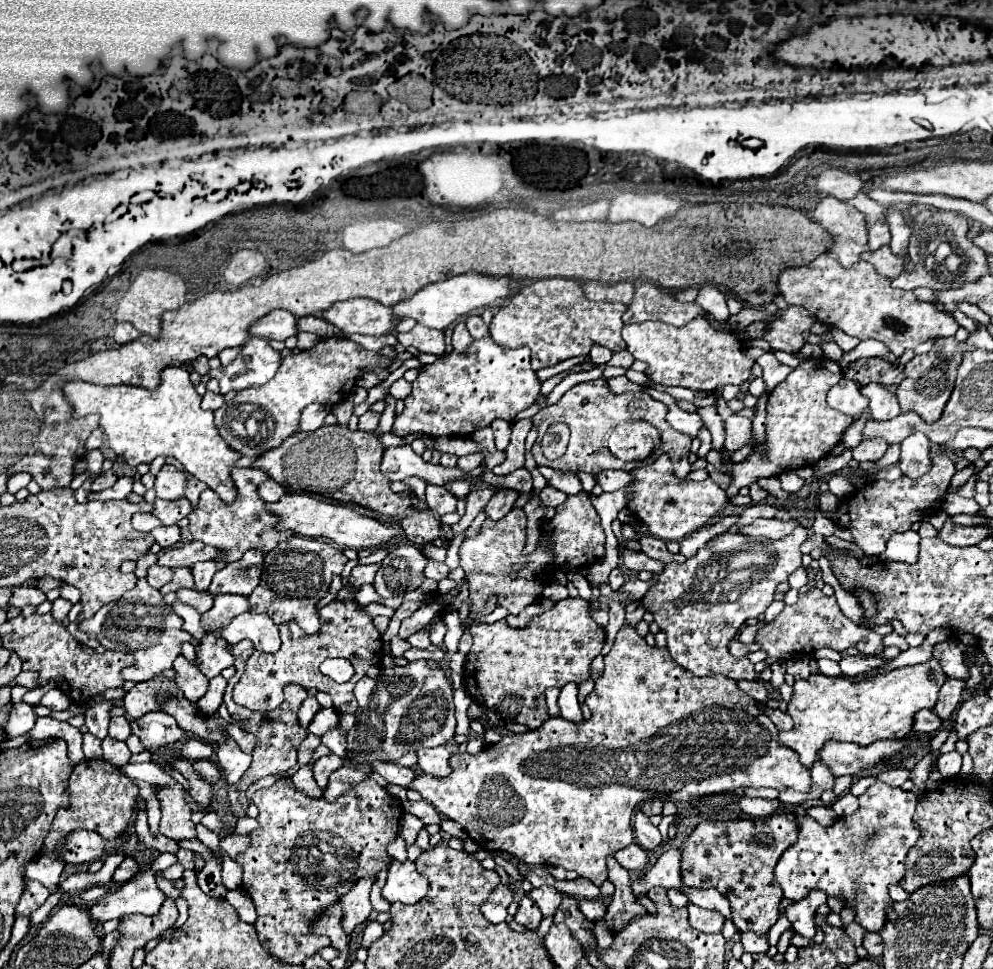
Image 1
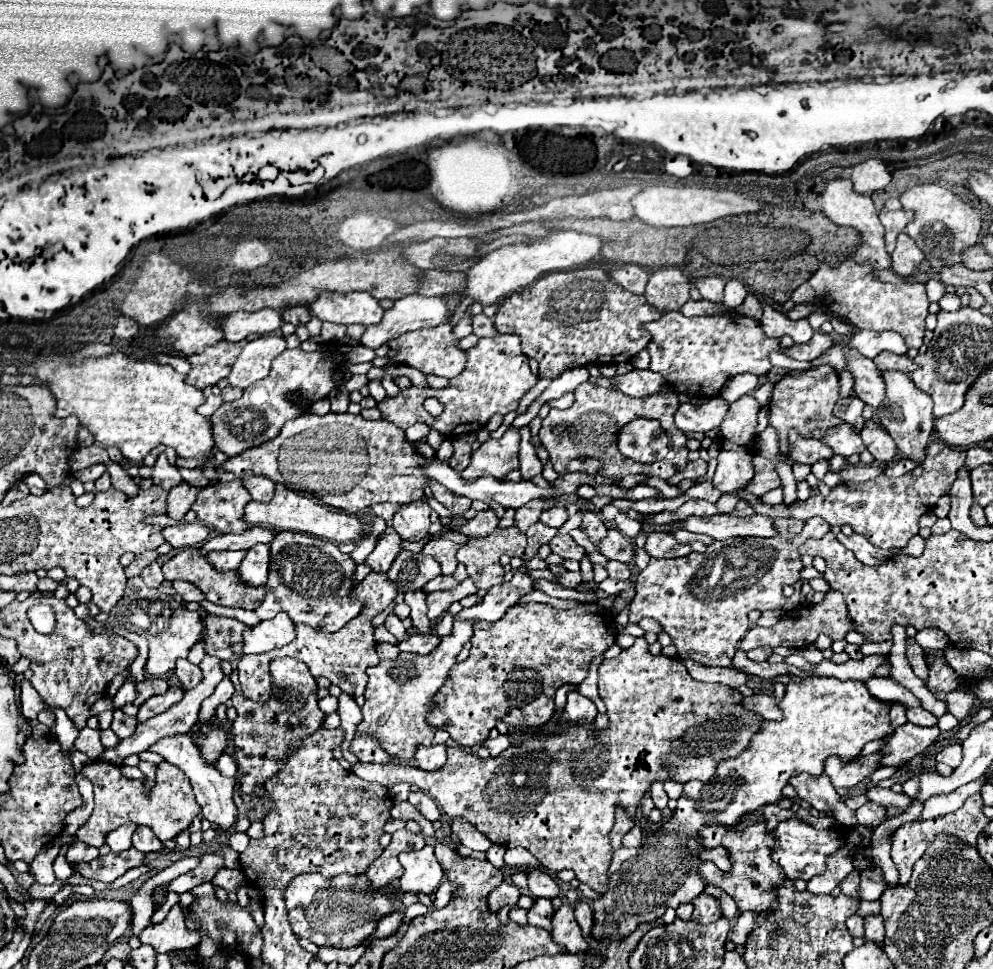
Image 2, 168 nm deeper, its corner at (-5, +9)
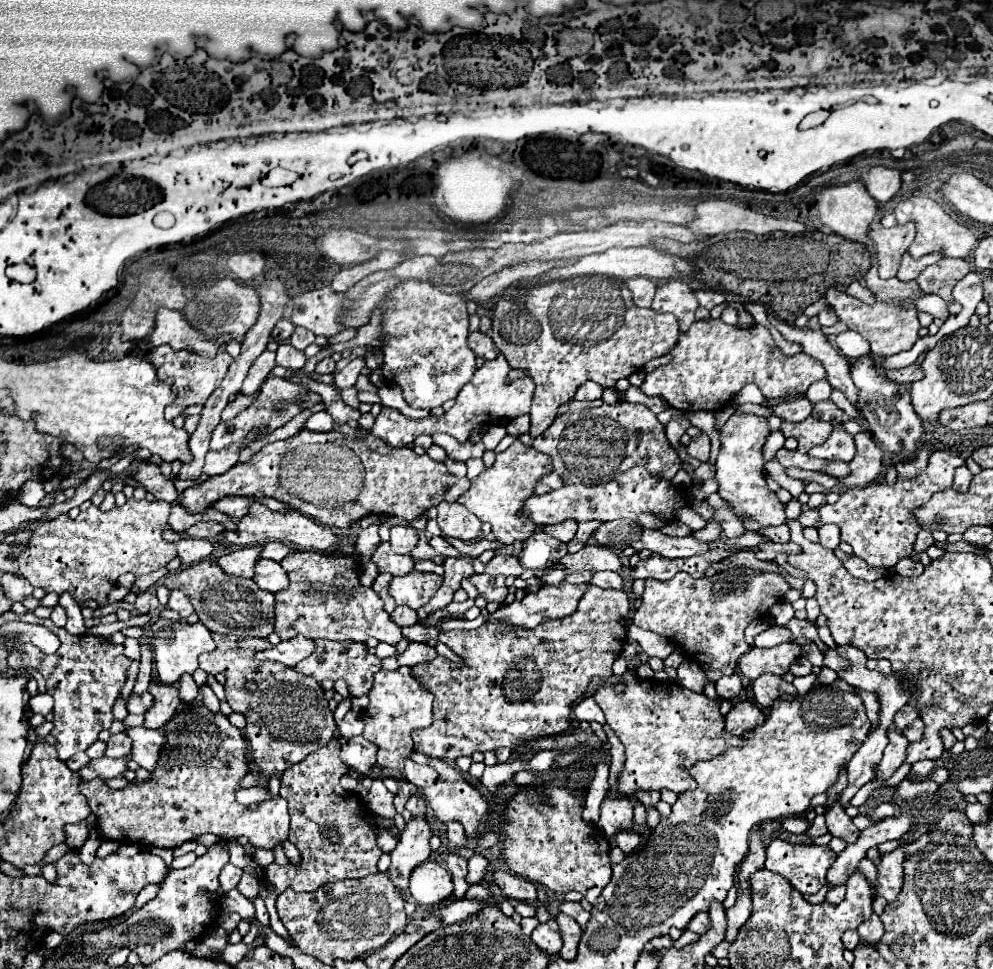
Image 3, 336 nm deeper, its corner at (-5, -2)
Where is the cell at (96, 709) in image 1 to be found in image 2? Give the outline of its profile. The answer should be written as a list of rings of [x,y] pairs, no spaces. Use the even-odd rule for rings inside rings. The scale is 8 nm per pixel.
[[[130,680],[124,682],[124,684],[118,688],[118,692],[116,692],[114,696],[110,696],[114,708],[122,708],[124,704],[134,702],[134,698],[136,698],[136,688],[134,688],[134,682],[130,682]]]

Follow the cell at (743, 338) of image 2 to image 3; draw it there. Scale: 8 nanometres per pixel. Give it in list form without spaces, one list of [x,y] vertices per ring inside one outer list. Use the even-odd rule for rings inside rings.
[[[706,319],[706,321],[696,321],[692,323],[690,331],[680,335],[680,341],[676,343],[676,347],[670,351],[672,361],[664,367],[658,367],[656,371],[648,373],[644,383],[640,385],[640,389],[646,395],[658,395],[662,399],[668,401],[670,407],[684,411],[684,413],[694,413],[694,411],[718,411],[724,405],[730,403],[730,399],[734,395],[740,393],[740,389],[746,383],[754,383],[758,385],[758,389],[762,391],[762,395],[766,399],[776,399],[776,401],[784,401],[784,399],[796,399],[796,397],[804,397],[806,389],[814,383],[824,379],[824,367],[814,361],[812,357],[804,357],[804,353],[798,353],[794,357],[786,357],[782,355],[782,351],[776,347],[770,331],[762,325],[754,325],[754,327],[732,327],[726,325],[722,319]]]

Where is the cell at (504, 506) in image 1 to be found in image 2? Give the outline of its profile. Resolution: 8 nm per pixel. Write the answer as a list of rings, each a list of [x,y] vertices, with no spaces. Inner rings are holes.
[[[486,508],[482,512],[478,512],[472,520],[468,520],[462,528],[458,528],[462,534],[474,538],[474,536],[488,536],[496,526],[498,526],[498,518],[494,514],[492,508]]]

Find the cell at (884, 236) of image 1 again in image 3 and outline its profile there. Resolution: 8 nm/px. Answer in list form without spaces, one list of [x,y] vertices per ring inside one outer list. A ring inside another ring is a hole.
[[[904,223],[904,225],[896,225],[892,229],[876,229],[868,233],[874,249],[876,249],[876,257],[878,257],[878,273],[882,279],[895,277],[900,267],[902,255],[908,251],[910,243],[914,241],[916,235],[916,227],[914,223]]]

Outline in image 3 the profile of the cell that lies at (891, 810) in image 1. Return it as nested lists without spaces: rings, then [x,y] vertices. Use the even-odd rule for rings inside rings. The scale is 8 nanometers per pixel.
[[[772,839],[766,851],[766,867],[786,877],[800,893],[818,893],[834,863],[828,845],[792,845]]]

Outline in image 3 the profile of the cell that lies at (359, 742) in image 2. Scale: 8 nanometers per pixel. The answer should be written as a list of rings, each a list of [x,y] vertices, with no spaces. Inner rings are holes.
[[[362,735],[350,737],[350,739],[338,737],[338,741],[340,741],[340,747],[342,747],[340,757],[350,769],[354,769],[362,775],[366,775],[368,771],[374,769],[374,765],[376,765],[376,745],[372,745],[372,741],[364,739]]]

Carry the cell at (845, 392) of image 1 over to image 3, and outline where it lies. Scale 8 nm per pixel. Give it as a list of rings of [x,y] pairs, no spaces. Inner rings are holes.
[[[842,425],[834,427],[832,435],[828,437],[828,441],[824,441],[822,445],[816,445],[808,451],[810,457],[816,457],[816,459],[826,459],[826,461],[844,461],[844,463],[850,463],[852,457],[854,457],[854,439],[852,435],[848,435],[844,431]]]

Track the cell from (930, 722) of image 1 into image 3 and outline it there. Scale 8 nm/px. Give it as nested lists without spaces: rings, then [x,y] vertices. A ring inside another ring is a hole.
[[[916,719],[910,727],[906,727],[904,735],[906,735],[908,741],[920,741],[922,735],[924,735],[924,723],[922,723],[922,719]]]

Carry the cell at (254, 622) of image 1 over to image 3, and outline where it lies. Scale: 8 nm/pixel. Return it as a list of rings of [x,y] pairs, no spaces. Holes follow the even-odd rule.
[[[300,635],[300,637],[294,637],[290,641],[282,641],[282,643],[278,643],[276,647],[272,647],[268,651],[256,653],[256,659],[270,659],[270,661],[284,663],[286,667],[296,667],[302,659],[312,655],[314,647],[316,645],[314,645],[312,639]]]

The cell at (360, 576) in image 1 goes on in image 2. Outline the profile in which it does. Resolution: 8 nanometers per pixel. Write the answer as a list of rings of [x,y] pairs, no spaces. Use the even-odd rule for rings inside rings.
[[[388,532],[384,534],[384,538],[376,544],[374,552],[366,558],[364,564],[368,564],[372,568],[372,572],[388,572],[394,558],[400,552],[400,536],[396,532]]]

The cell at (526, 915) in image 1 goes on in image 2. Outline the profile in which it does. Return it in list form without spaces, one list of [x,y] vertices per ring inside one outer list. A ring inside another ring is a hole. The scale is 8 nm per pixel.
[[[536,898],[536,900],[534,900],[534,906],[528,910],[528,924],[550,930],[550,928],[552,928],[552,926],[550,926],[552,914],[554,914],[552,902],[548,902],[548,900],[544,900],[544,898]]]

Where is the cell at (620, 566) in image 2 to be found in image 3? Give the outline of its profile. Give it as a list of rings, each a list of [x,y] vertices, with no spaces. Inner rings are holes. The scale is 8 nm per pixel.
[[[600,571],[600,573],[594,573],[592,579],[590,579],[592,585],[596,587],[602,587],[602,589],[620,589],[624,587],[624,581],[618,573],[612,573],[612,571]]]

